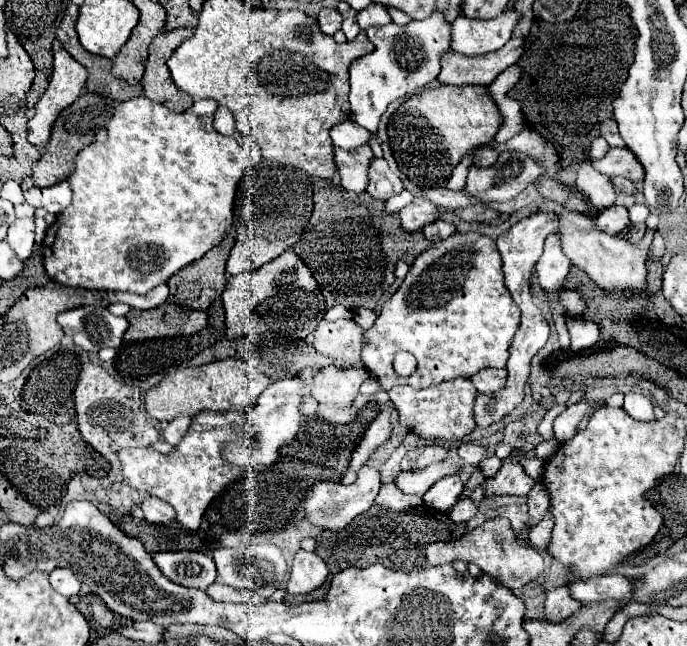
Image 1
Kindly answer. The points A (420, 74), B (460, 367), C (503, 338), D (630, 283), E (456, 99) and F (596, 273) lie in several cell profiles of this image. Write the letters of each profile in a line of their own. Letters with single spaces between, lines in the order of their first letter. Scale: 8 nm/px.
A
B C
D F
E

